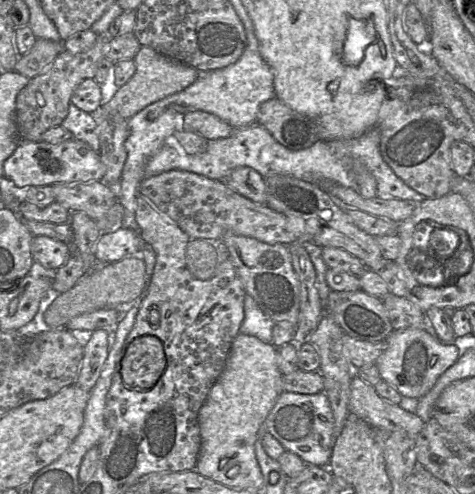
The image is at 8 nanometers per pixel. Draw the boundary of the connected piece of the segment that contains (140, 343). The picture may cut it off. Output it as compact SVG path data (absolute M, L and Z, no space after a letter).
M143 336L127 348L122 360L122 379L127 386L150 390L167 366L162 342L155 336Z

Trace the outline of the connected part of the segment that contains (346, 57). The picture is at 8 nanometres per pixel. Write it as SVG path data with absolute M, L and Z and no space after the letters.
M350 19L343 46L343 60L352 66L362 62L367 47L375 40L375 31L365 20Z

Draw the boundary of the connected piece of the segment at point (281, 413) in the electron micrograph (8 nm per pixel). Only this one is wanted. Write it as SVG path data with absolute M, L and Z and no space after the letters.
M282 392L265 420L265 432L271 434L285 451L297 454L307 465L328 468L337 437L332 408L327 395Z

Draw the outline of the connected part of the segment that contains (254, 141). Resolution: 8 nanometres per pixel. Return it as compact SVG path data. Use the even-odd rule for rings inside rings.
M258 124L236 128L228 137L208 140L207 148L200 154L188 154L173 138L146 163L144 177L151 177L170 170L183 170L196 173L209 179L222 181L234 169L248 166L259 172L263 178L275 174L290 175L295 178L316 183L339 184L357 190L356 177L361 169L370 172L377 183L377 198L395 198L420 203L426 197L419 194L400 179L383 160L379 149L379 135L371 132L359 139L321 140L311 147L291 150L279 142Z

